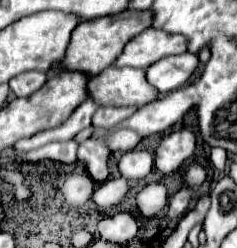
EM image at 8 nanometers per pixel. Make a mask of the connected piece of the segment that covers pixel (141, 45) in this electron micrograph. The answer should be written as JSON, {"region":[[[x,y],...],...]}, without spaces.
{"region":[[[150,28],[126,44],[124,52],[116,60],[116,66],[118,68],[130,66],[130,68],[146,70],[146,66],[152,66],[160,58],[172,56],[172,54],[184,54],[184,52],[188,52],[186,36]]]}

